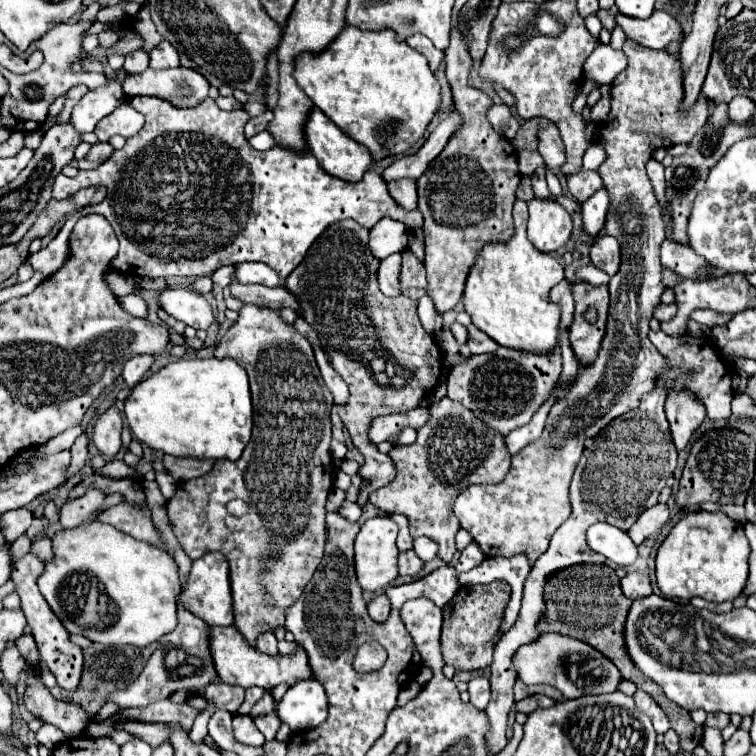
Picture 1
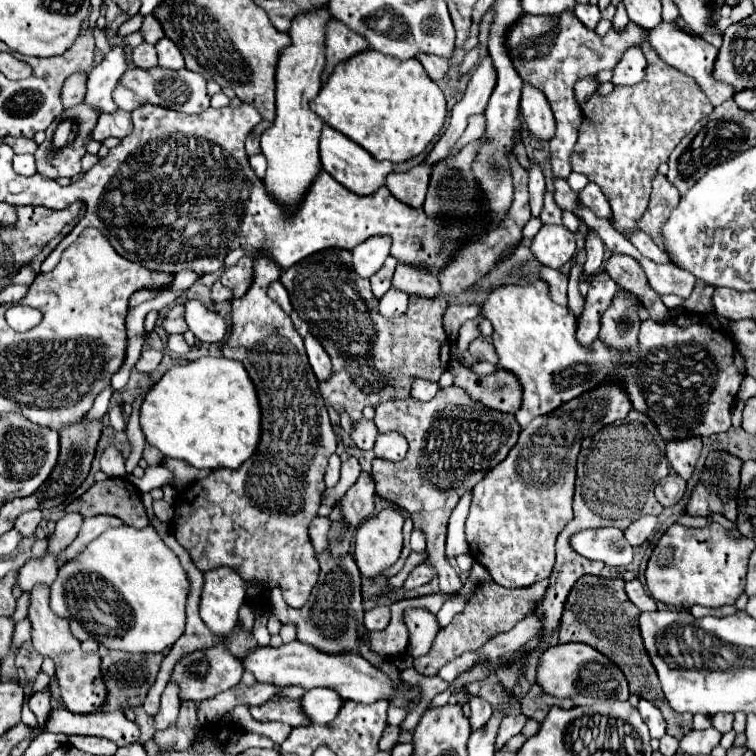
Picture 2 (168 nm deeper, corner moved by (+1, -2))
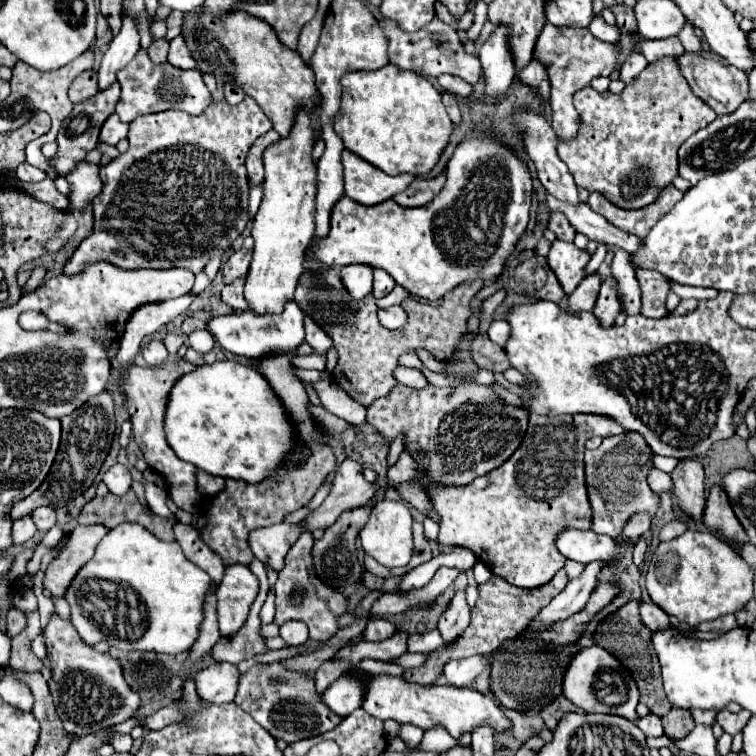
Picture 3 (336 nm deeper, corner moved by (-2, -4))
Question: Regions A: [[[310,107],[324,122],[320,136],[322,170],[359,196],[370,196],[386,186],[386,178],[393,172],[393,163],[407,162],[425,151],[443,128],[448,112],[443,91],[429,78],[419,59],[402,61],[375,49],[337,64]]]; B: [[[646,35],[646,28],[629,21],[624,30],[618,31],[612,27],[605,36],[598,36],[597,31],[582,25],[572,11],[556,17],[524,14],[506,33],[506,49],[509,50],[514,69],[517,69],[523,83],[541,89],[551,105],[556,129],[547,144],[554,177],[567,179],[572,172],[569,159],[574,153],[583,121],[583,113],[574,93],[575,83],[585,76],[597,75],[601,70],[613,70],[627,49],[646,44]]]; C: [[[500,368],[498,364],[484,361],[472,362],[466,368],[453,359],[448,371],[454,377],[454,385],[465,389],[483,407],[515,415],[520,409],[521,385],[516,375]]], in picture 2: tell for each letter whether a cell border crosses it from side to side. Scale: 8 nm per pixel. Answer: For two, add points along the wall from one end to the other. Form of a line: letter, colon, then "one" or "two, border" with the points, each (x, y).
A: two, border (324, 125), (329, 125), (343, 133), (364, 148), (376, 160), (388, 160), (392, 163)
B: one
C: two, border (468, 369), (480, 375), (499, 369)

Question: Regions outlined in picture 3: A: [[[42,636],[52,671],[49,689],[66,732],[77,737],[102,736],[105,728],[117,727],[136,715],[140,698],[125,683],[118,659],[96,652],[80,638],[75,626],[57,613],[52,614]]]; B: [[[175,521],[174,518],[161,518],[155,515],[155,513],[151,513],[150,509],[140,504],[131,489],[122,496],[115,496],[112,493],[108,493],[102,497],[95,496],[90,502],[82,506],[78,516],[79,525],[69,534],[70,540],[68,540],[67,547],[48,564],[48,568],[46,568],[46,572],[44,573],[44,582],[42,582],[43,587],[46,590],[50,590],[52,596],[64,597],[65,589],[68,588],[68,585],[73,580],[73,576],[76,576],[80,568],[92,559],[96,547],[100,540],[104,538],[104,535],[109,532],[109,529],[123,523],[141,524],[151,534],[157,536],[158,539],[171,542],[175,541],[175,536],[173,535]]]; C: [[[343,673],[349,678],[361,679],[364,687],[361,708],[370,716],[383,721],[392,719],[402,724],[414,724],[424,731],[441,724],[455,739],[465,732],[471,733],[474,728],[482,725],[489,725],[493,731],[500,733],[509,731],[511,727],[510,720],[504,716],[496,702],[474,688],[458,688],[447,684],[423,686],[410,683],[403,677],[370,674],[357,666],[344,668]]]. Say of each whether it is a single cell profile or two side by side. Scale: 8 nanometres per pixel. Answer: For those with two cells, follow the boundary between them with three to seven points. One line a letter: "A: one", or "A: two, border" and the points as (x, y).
A: one
B: two, border (79, 525), (101, 523), (108, 529)
C: one

